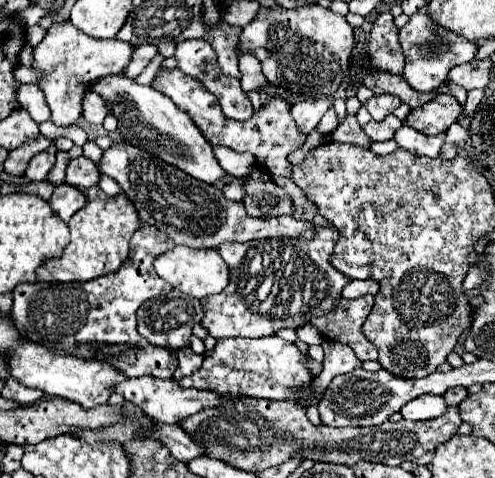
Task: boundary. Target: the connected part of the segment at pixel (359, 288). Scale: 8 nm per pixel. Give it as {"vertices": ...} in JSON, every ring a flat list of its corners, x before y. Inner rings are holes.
{"vertices":[[350,280,344,290,342,290,342,296,344,298,358,298,358,296,364,296,364,294,376,294,378,292,378,282,374,280]]}

